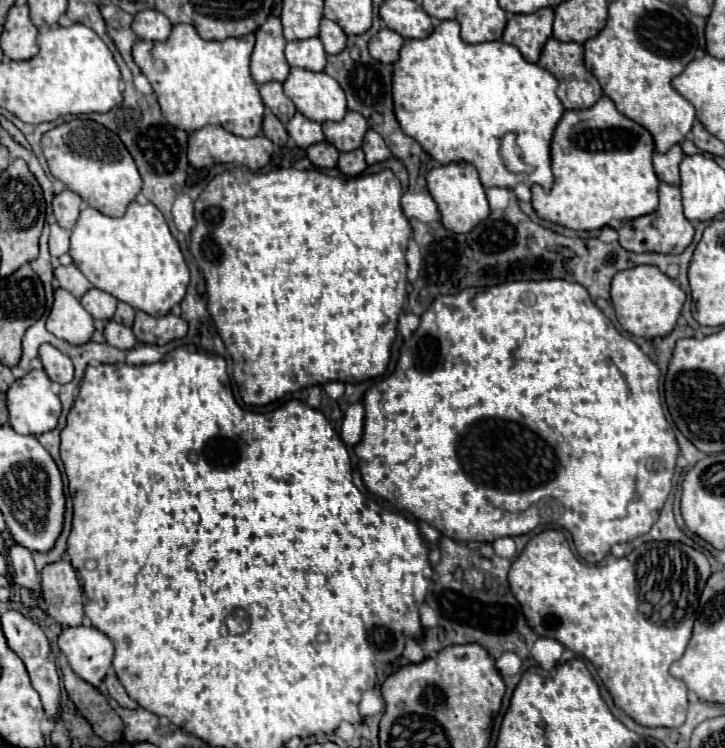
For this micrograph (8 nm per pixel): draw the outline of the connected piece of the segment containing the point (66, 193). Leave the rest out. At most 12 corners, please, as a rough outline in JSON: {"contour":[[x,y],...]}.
{"contour":[[70,190],[54,194],[52,208],[62,228],[74,228],[82,198]]}

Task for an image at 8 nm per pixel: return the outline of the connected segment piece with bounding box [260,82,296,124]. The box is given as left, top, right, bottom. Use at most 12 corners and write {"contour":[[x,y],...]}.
{"contour":[[280,82],[262,84],[266,108],[286,124],[296,114]]}

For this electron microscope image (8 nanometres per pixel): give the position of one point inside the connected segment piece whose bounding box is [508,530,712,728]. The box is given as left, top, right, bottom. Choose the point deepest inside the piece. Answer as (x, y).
(632, 618)

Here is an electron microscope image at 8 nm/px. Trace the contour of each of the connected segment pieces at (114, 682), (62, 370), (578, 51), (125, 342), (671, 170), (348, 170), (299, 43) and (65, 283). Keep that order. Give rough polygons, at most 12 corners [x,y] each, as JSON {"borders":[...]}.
{"borders":[[[112,668],[104,682],[108,694],[124,708],[136,708],[138,704],[126,694]],[[52,344],[40,346],[50,380],[66,384],[74,376],[72,360]],[[548,38],[538,64],[560,82],[564,108],[602,96],[582,44]],[[110,320],[104,328],[106,342],[120,350],[136,344],[134,332]],[[676,144],[654,154],[656,176],[666,184],[680,184],[678,164],[682,148]],[[362,150],[342,152],[338,168],[346,176],[366,170]],[[320,38],[286,42],[286,60],[322,72],[326,52]],[[74,264],[54,268],[60,288],[76,298],[92,288]]]}

